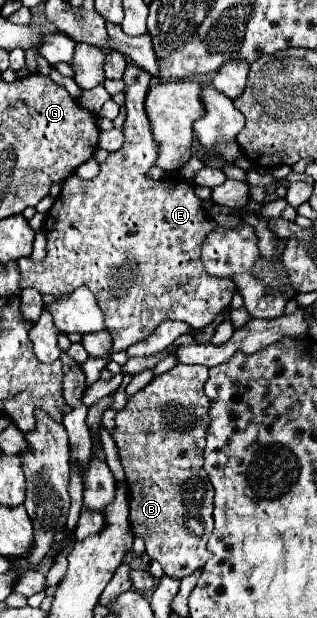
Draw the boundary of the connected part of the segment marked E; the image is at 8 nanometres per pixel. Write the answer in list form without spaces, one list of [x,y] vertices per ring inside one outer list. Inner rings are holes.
[[[131,63],[125,69],[123,81],[127,109],[127,121],[123,125],[123,147],[115,153],[109,153],[97,177],[85,181],[77,175],[71,175],[67,181],[63,181],[61,195],[47,213],[43,227],[47,233],[47,257],[41,263],[31,261],[31,257],[19,259],[19,285],[23,289],[35,287],[39,293],[61,297],[63,293],[71,293],[77,287],[87,285],[95,293],[95,299],[105,315],[105,329],[113,339],[111,353],[125,351],[129,345],[147,339],[167,319],[183,321],[193,329],[203,329],[223,311],[223,307],[231,303],[237,291],[233,281],[207,277],[203,263],[199,261],[199,245],[203,243],[203,237],[215,229],[215,221],[201,209],[201,199],[195,197],[193,185],[183,179],[151,181],[145,177],[147,169],[153,167],[157,157],[157,145],[151,137],[149,121],[145,115],[145,95],[149,91],[151,75]]]

